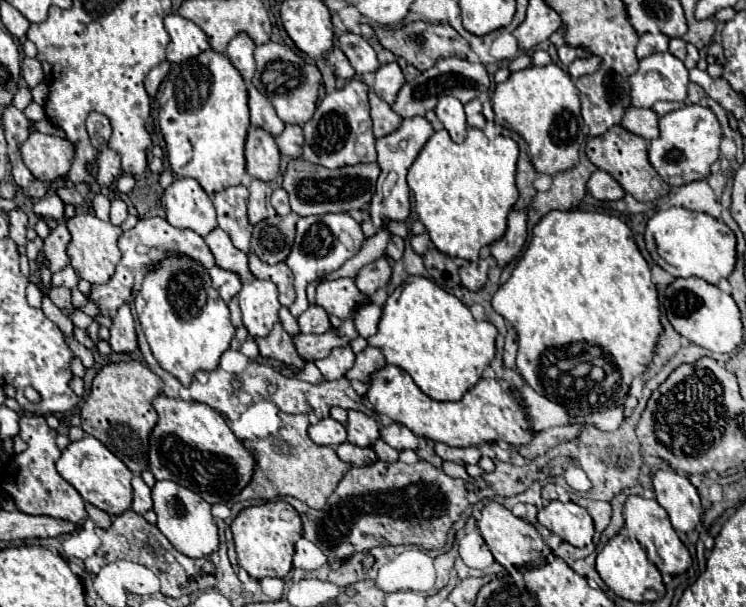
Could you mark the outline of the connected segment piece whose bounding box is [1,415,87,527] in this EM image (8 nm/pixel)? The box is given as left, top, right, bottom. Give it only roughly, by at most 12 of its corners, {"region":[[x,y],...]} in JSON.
{"region":[[23,415],[1,489],[27,515],[83,525],[85,501],[55,469],[57,433]]}

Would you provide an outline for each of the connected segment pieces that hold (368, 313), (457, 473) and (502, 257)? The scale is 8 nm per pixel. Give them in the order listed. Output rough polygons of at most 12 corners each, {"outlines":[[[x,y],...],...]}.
{"outlines":[[[363,305],[355,315],[355,327],[365,339],[377,331],[381,307]],[[443,463],[443,471],[449,477],[467,480],[469,475],[463,465]],[[527,209],[511,211],[501,241],[491,245],[499,267],[513,261],[527,239]]]}

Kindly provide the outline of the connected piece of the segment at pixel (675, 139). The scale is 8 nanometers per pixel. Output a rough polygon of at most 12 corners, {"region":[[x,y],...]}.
{"region":[[703,105],[659,119],[649,161],[671,187],[707,179],[721,125]]}

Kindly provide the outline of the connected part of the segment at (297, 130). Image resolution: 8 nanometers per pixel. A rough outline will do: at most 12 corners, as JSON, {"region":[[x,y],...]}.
{"region":[[287,125],[275,139],[281,155],[301,157],[303,129]]}

